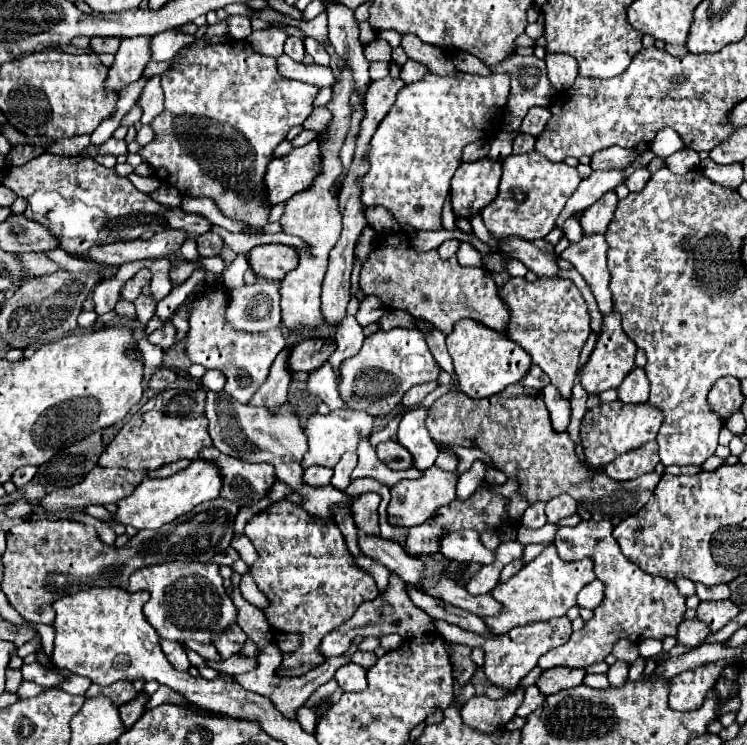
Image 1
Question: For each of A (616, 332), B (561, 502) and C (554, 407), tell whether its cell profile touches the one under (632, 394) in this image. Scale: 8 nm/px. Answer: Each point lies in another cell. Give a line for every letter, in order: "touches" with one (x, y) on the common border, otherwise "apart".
A: touches (625, 377)
B: apart
C: apart

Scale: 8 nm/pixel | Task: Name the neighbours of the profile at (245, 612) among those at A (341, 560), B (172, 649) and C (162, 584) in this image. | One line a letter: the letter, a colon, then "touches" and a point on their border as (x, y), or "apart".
A: touches (267, 621)
B: apart
C: touches (235, 608)

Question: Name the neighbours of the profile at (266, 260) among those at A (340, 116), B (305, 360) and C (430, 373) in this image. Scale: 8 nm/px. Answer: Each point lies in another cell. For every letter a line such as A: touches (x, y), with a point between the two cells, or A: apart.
A: touches (293, 268)
B: apart
C: apart

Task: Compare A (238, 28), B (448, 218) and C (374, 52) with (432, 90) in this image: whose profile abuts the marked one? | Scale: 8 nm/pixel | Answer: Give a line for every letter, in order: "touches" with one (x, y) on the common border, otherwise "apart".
A: apart
B: touches (441, 211)
C: apart

